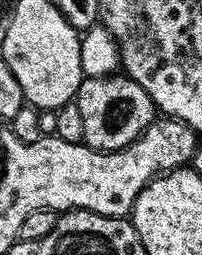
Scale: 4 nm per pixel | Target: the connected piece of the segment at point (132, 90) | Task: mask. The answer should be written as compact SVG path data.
M124 75L85 77L75 100L83 114L84 144L92 149L108 151L127 147L155 119L151 95L147 95L139 83Z

